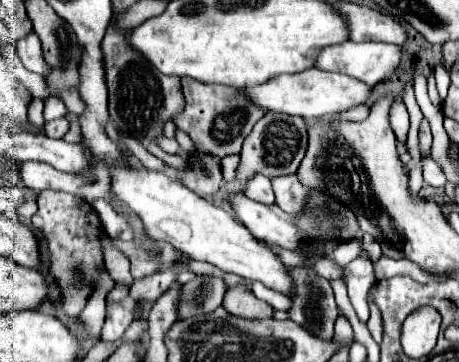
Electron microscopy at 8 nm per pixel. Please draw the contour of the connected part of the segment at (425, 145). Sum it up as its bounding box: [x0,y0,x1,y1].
[419,118,431,153]

